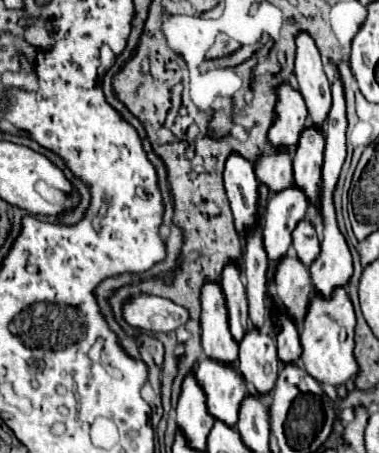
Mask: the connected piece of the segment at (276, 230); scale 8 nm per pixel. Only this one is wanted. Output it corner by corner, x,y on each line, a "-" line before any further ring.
295,184
271,194
263,214
263,242
265,252
269,254
269,282
273,278
275,262
281,260
291,246
293,226
305,218
307,206
307,194

